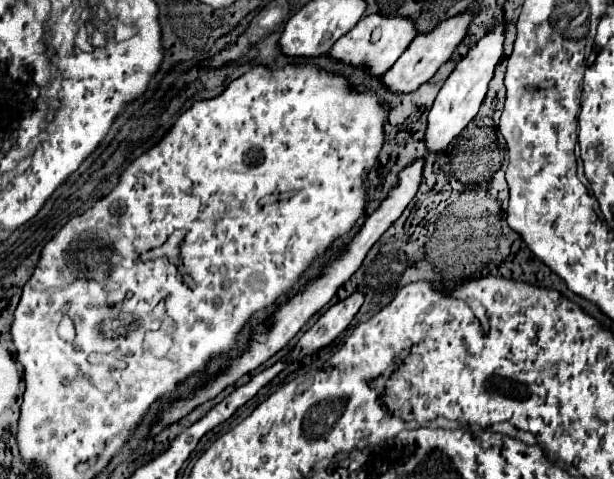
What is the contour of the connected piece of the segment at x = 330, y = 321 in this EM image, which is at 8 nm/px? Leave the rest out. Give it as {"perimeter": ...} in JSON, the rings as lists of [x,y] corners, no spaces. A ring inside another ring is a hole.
{"perimeter":[[[352,293],[350,297],[338,301],[328,311],[324,311],[324,315],[306,331],[306,335],[300,341],[306,355],[312,355],[318,349],[326,347],[330,341],[334,341],[350,325],[362,303],[364,303],[364,295]]]}

